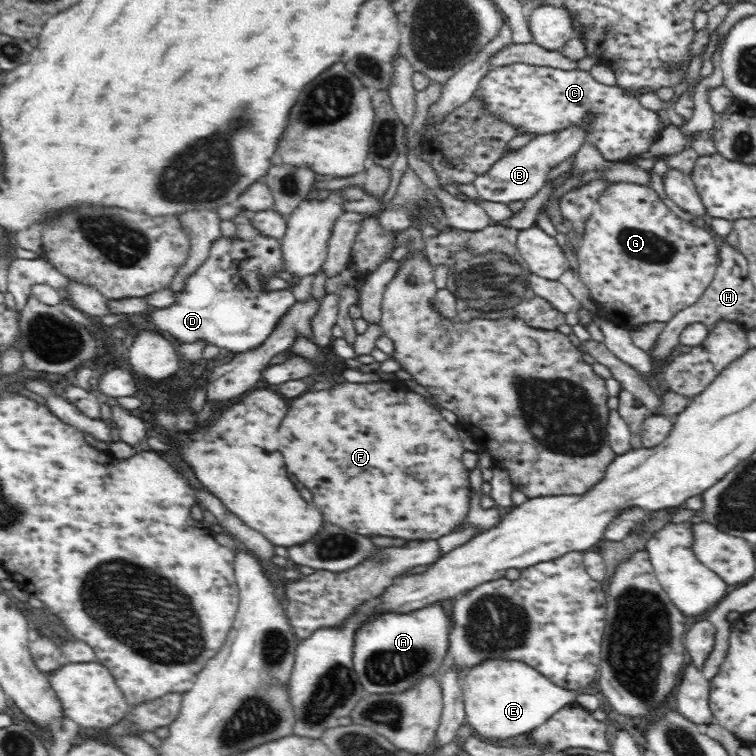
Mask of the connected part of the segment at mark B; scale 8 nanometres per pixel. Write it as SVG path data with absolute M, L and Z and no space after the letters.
M574 128L550 135L534 137L518 151L507 153L494 167L473 180L480 199L508 205L514 201L528 201L547 184L550 172L562 162L572 159L584 146L586 129Z

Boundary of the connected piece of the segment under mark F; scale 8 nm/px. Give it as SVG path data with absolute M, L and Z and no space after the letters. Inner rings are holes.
M378 380L369 383L342 382L334 383L328 389L314 391L308 389L303 396L294 399L290 412L286 412L280 424L279 440L280 454L284 457L285 468L310 488L314 494L314 505L322 513L325 521L346 528L350 532L368 536L392 536L392 538L405 538L406 540L438 539L444 534L450 534L464 520L466 520L471 505L471 489L469 472L462 463L462 456L467 450L462 447L456 428L446 421L442 412L432 406L423 396L413 391L396 390L391 381Z

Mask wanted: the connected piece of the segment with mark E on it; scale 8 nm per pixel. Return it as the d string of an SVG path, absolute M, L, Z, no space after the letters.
M484 661L472 666L463 676L464 710L466 720L482 735L488 738L507 739L526 735L552 718L564 706L575 702L580 692L576 689L565 689L552 683L532 666L520 661Z

